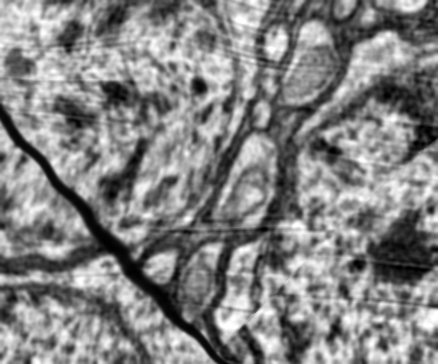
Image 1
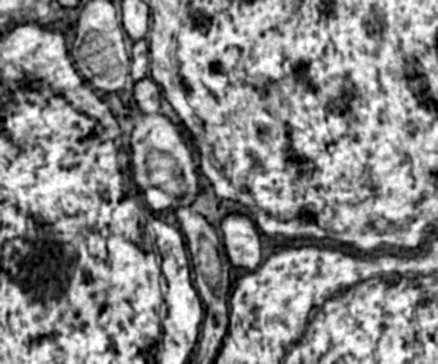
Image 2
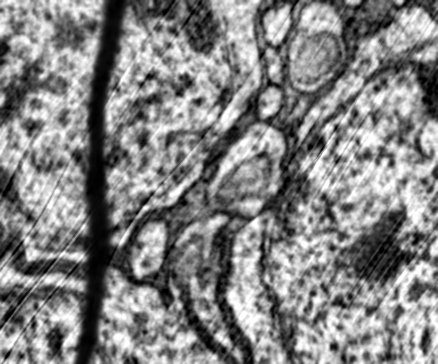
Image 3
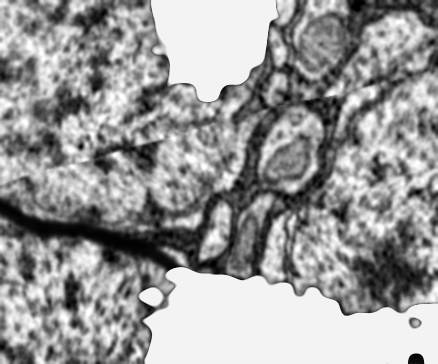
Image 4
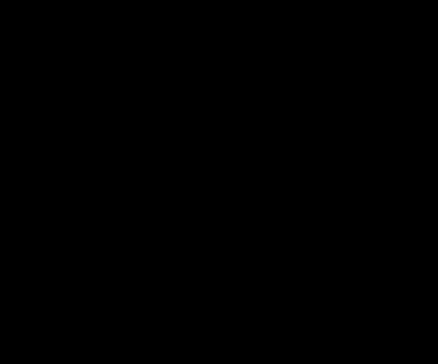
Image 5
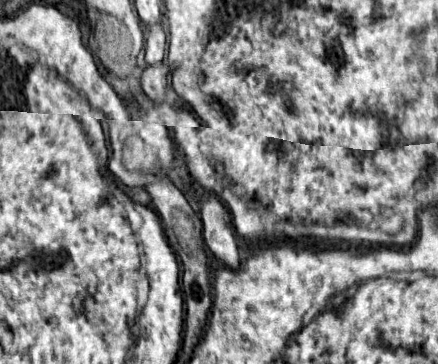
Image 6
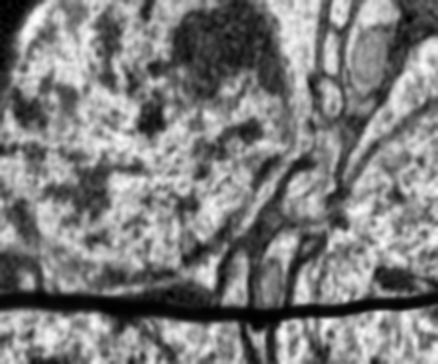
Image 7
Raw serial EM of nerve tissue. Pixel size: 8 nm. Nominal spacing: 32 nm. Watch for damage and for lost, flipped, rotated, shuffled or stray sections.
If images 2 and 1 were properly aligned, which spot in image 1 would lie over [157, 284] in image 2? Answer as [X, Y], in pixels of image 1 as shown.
[263, 294]

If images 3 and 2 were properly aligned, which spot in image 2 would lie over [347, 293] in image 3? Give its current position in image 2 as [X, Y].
[75, 315]

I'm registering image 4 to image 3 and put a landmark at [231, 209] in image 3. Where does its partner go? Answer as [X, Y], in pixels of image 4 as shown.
[273, 195]

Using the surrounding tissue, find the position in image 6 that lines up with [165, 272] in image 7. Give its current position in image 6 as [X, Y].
[290, 217]

